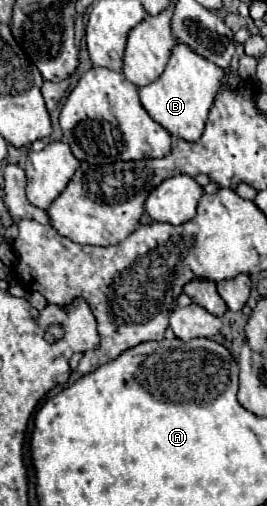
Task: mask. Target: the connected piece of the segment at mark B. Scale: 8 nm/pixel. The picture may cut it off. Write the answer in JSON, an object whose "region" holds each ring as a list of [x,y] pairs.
{"region":[[[175,45],[173,55],[163,71],[163,75],[151,83],[139,89],[139,99],[145,111],[173,137],[185,139],[189,143],[195,143],[201,139],[205,119],[209,113],[209,107],[213,105],[215,93],[221,87],[221,69],[209,63],[207,59],[201,59],[199,55],[193,55],[189,47]]]}

